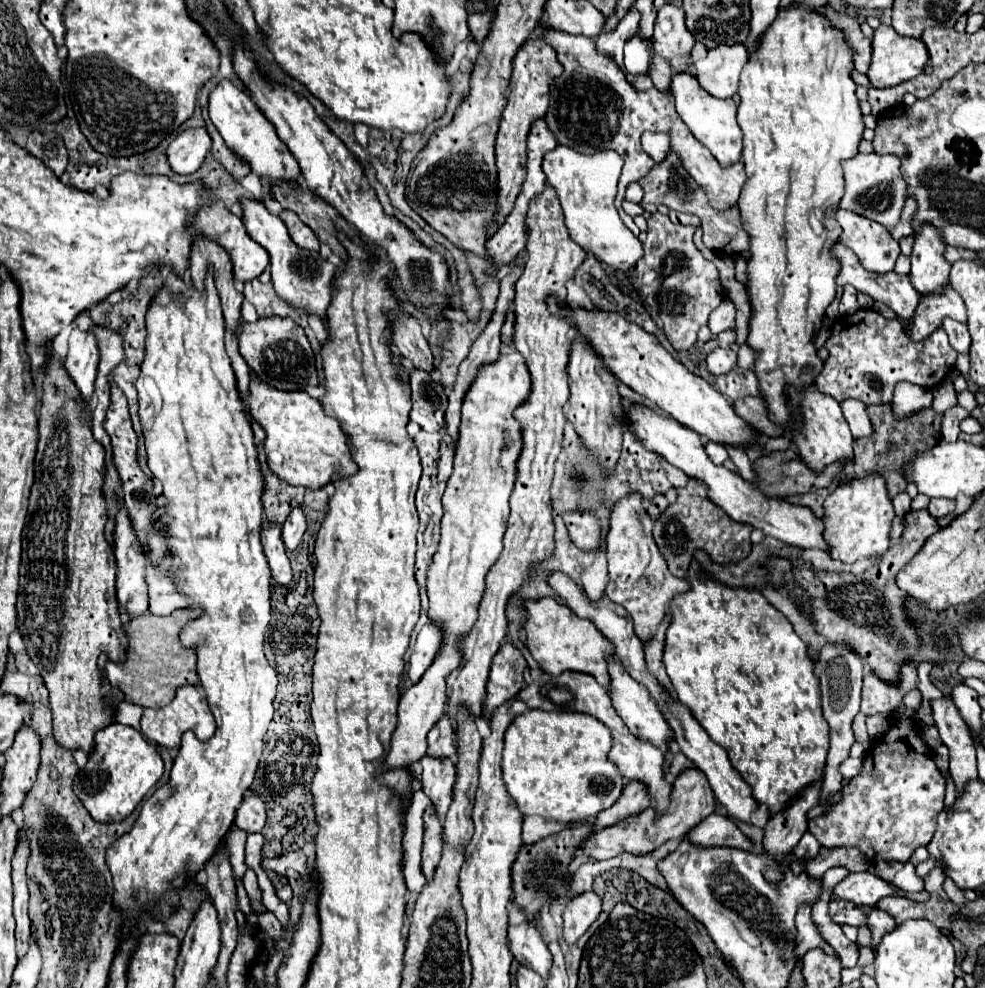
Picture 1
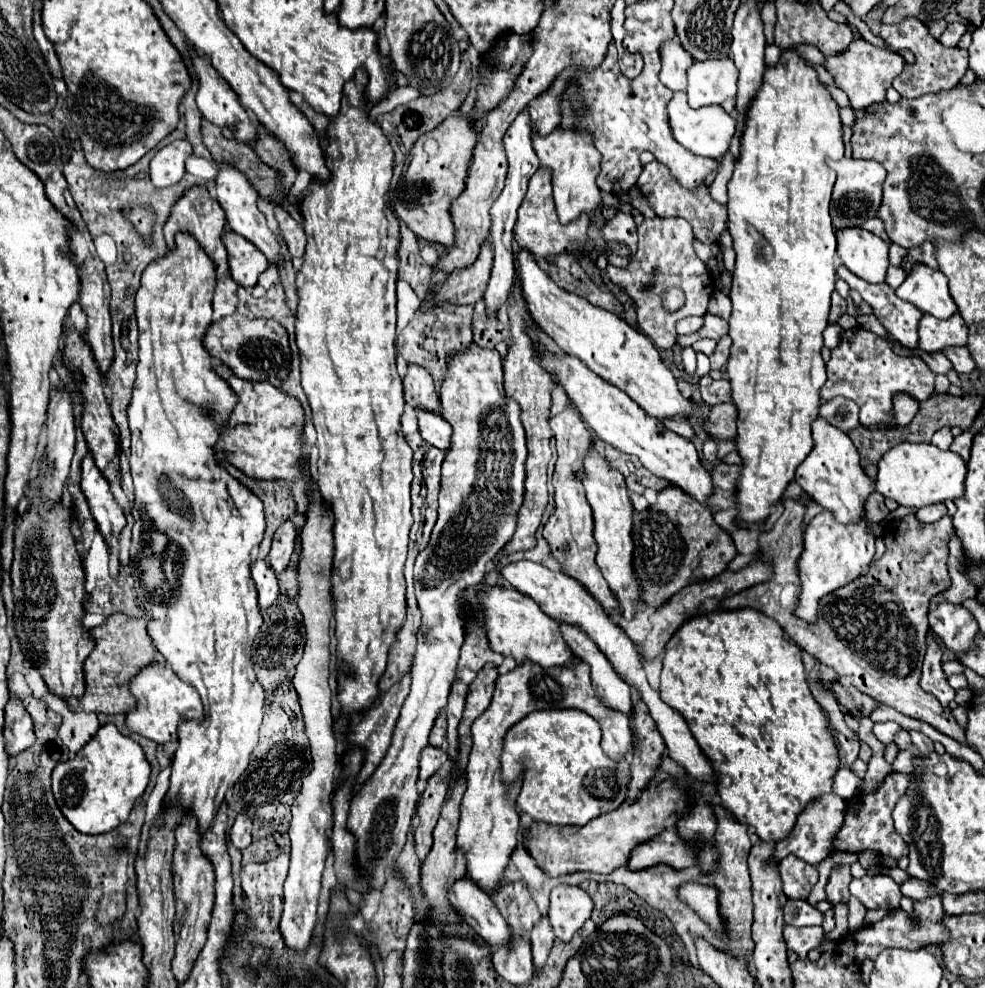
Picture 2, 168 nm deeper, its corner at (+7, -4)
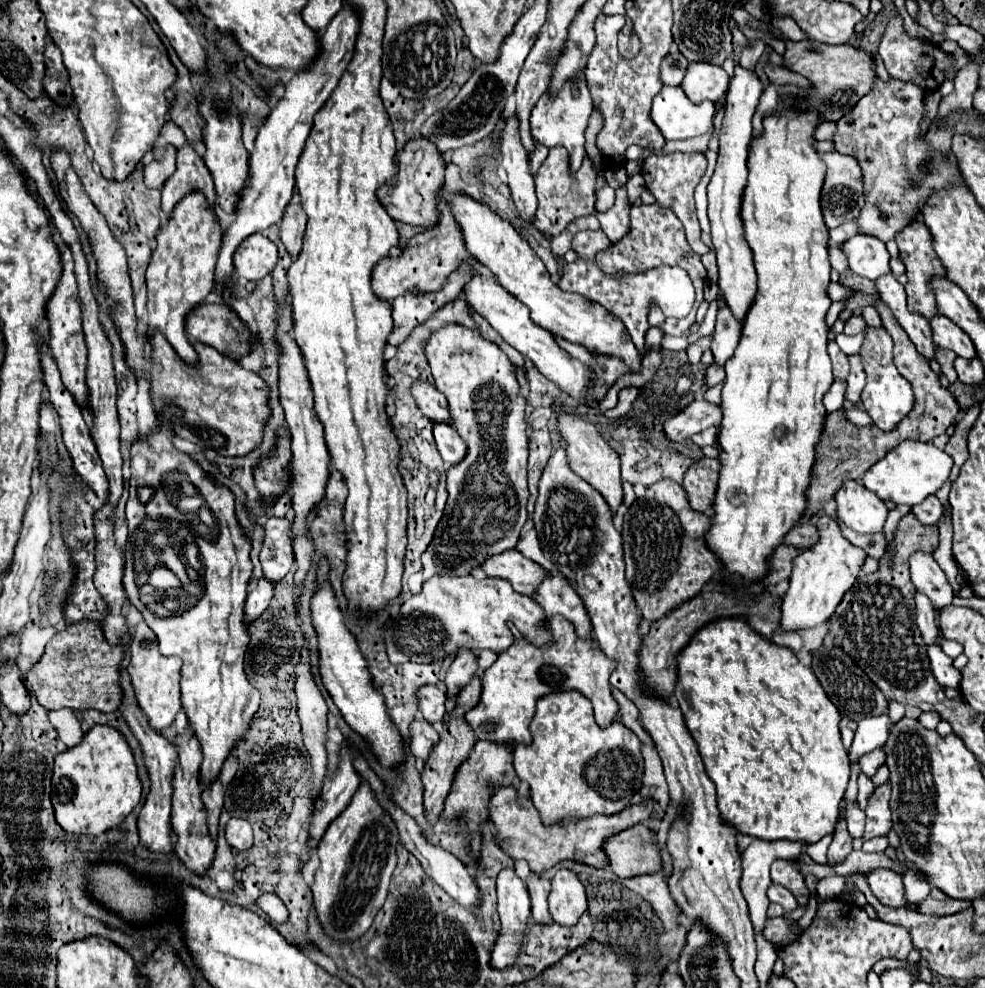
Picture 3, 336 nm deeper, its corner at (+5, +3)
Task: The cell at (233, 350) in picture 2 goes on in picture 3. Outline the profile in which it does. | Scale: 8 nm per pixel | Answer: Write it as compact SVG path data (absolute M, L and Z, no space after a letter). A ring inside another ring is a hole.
M201 303L187 315L187 333L227 357L237 359L261 345L261 337L257 337L257 333L251 331L227 305Z

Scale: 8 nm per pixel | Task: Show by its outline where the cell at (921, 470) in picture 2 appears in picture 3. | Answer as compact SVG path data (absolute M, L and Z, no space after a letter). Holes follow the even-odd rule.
M907 439L905 443L893 447L893 451L889 451L863 475L863 485L871 489L875 495L879 495L879 499L883 501L889 499L897 505L905 503L913 507L943 487L943 483L949 479L951 467L953 467L953 459L945 451L937 449L933 443Z

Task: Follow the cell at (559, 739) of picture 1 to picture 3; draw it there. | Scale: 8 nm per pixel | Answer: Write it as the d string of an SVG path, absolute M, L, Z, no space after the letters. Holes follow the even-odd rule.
M577 691L545 695L537 701L537 711L531 721L531 745L519 745L513 751L517 777L529 783L531 801L541 813L543 823L561 823L561 819L589 819L593 815L613 815L631 805L633 795L641 789L643 759L641 741L619 721L601 729L593 717L593 705Z

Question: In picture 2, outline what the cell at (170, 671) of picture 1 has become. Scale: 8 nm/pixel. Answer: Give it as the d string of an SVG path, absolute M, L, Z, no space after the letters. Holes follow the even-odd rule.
M111 614L99 626L91 630L91 638L95 642L93 652L83 662L85 670L85 694L81 698L67 698L65 704L71 712L103 712L103 714L127 714L135 700L127 690L127 682L135 676L135 670L147 666L147 662L155 660L153 642L145 630L147 620L131 618L125 614Z

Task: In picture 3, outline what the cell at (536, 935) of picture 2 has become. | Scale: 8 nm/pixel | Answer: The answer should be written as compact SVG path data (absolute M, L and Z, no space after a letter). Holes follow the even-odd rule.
M531 873L527 877L527 887L531 893L531 915L535 923L553 923L553 917L549 915L547 909L547 895L549 895L549 881L545 877L539 877L535 873Z

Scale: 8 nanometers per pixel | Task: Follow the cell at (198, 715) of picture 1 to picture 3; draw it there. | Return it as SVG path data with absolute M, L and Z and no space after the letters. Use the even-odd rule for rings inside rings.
M141 623L137 627L135 637L131 639L129 677L131 677L131 685L135 691L137 705L141 707L145 717L149 719L149 725L155 731L163 731L163 729L171 727L171 723L175 721L175 715L181 709L181 703L179 703L179 697L181 697L181 693L179 693L181 659L161 655L157 649L157 635L153 635L153 631L145 623Z

